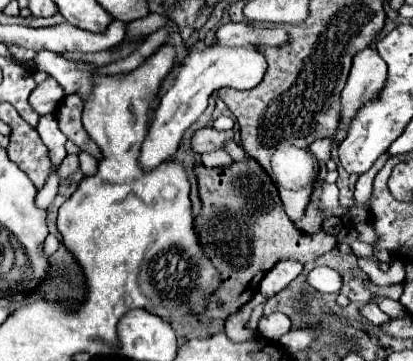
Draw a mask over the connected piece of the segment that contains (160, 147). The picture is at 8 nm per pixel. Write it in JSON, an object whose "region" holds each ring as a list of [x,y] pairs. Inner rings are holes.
{"region":[[[208,45],[204,49],[192,49],[178,71],[174,85],[160,97],[160,105],[154,113],[154,119],[148,127],[146,139],[140,149],[140,157],[138,157],[140,167],[144,171],[152,171],[158,165],[170,161],[178,149],[184,131],[204,113],[204,109],[208,107],[208,97],[214,91],[222,87],[232,87],[238,91],[252,89],[262,81],[266,67],[268,63],[264,59],[264,53],[258,51],[256,45],[246,45],[246,47]]]}

